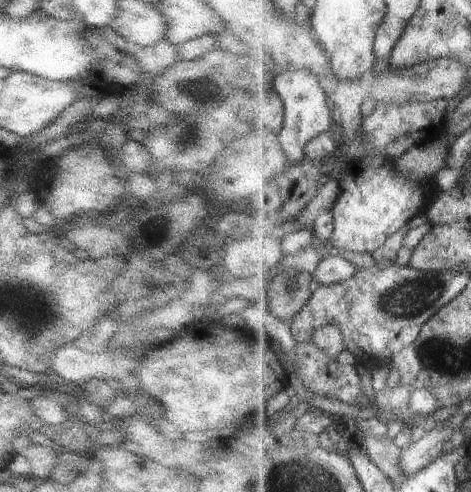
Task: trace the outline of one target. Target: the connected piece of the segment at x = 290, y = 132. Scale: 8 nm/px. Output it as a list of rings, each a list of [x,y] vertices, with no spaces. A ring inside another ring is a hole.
[[[296,70],[296,72],[284,72],[276,78],[276,92],[284,98],[286,106],[286,122],[282,132],[278,134],[278,140],[292,163],[297,163],[305,158],[305,146],[318,134],[330,134],[332,126],[332,109],[329,105],[327,94],[320,82],[319,76],[311,70]]]

